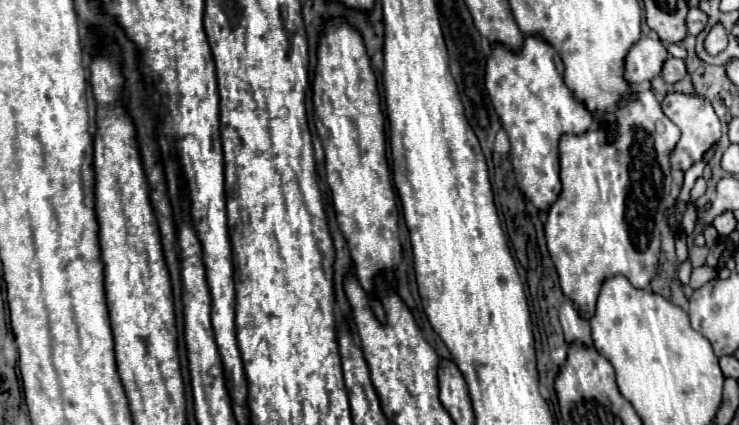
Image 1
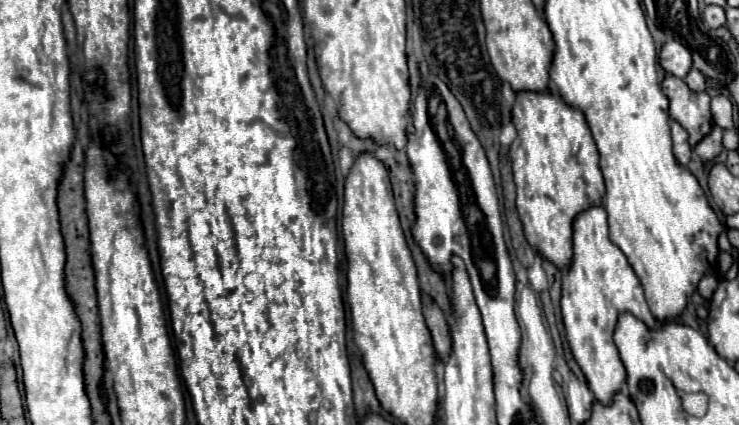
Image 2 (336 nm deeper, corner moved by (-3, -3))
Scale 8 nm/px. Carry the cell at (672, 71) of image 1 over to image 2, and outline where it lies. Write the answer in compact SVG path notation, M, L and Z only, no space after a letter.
M691 69L683 81L687 83L687 87L689 87L691 91L703 91L703 89L707 87L707 85L705 85L705 77L703 77L697 69Z

